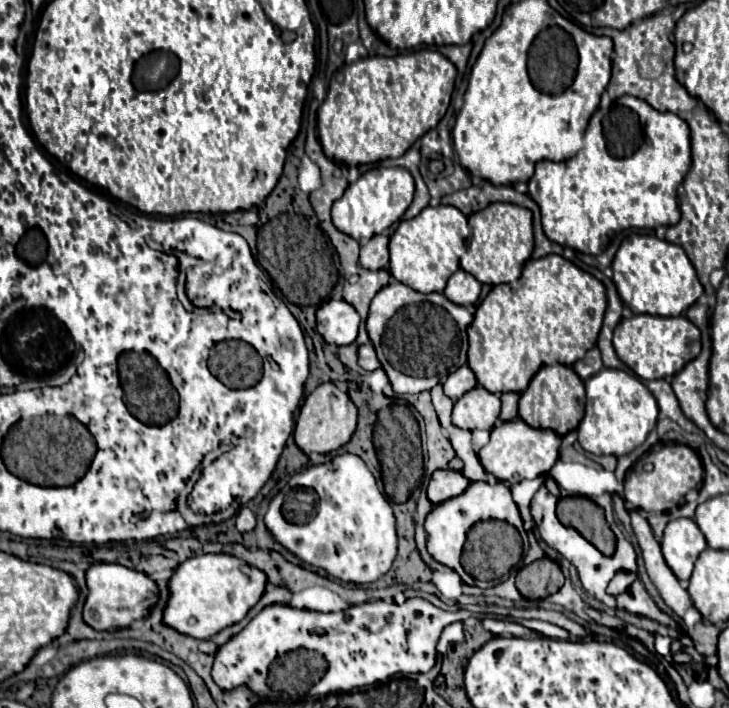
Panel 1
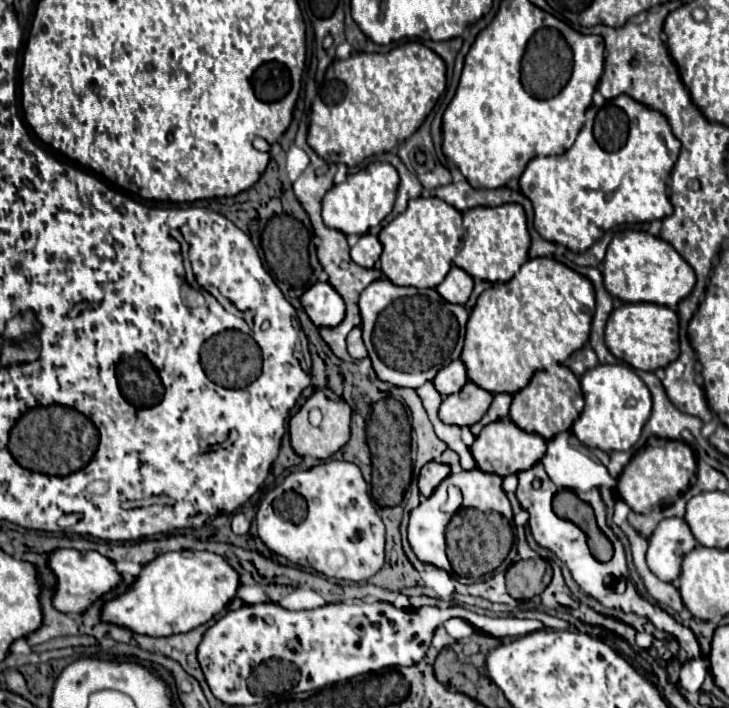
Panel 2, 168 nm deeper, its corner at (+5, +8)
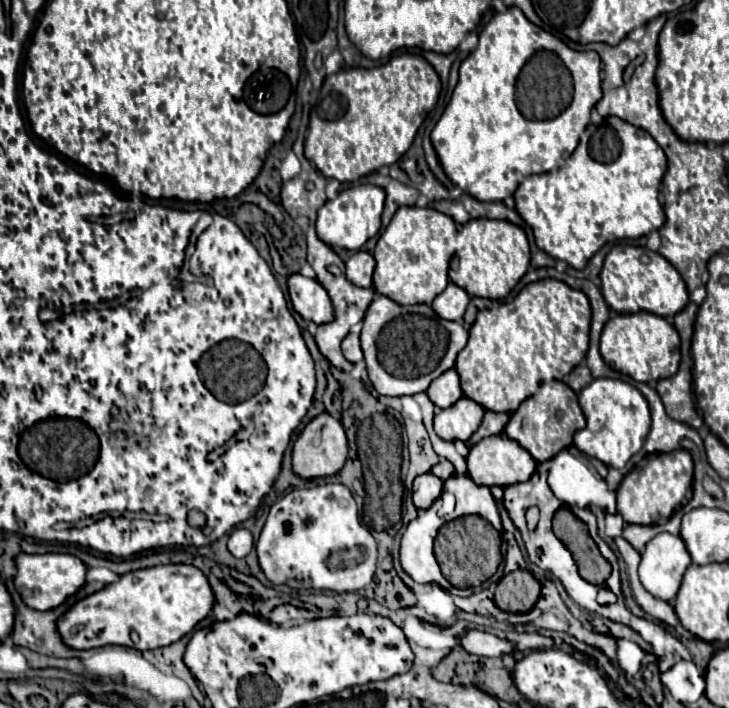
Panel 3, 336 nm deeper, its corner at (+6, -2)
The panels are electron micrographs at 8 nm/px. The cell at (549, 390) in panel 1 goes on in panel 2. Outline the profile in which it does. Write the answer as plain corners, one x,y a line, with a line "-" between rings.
555,363
549,369
537,371
531,377
529,385
513,395
509,417
523,431
539,433
543,439
551,439
561,431
569,431
573,421
579,417
581,409
583,409
583,393
579,379
573,375
571,369

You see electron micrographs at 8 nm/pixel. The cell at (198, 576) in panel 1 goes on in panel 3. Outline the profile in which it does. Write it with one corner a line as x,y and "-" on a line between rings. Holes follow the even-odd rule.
160,565
160,567
150,567
150,569
138,569
120,575
118,581
106,585
104,589
78,599
58,621
56,629
64,641
66,647
70,649
94,649
94,647
104,647
104,645
126,645
126,647
136,647
140,651
154,649
154,647
164,647
186,633
190,633
212,609
214,605
214,593
208,585
208,579
202,571
198,571
192,565
-
130,633
138,635
138,643
130,639

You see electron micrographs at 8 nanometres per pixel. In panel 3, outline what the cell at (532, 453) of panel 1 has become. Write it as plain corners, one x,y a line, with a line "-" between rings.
494,435
494,437
486,437
480,443
476,443
468,457
468,475
476,485
498,485
498,487
506,487
506,485
514,485
514,483
522,483
526,479
530,479
530,475
536,469
536,461
532,459
532,455
522,449
516,441
508,439
506,435

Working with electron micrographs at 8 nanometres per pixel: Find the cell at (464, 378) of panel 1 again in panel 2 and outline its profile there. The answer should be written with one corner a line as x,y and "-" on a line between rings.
451,361
451,365
445,365
433,379
435,389
447,397
451,393
457,393
459,389
463,389
463,385
469,381
467,377
467,369
463,365
463,361

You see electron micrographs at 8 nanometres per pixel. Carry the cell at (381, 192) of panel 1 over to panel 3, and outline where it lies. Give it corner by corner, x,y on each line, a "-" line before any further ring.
354,185
338,193
336,199
326,201
318,209
318,215
316,215
318,239
322,239
330,247
344,247
348,251
358,251
370,237
374,237
380,231
382,207
384,207
382,189
374,185

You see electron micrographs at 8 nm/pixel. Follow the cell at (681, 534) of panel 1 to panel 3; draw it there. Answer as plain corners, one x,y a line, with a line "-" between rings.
660,533
646,543
638,567
640,583
656,599
670,601
676,597
682,575
690,563
684,541
676,535

